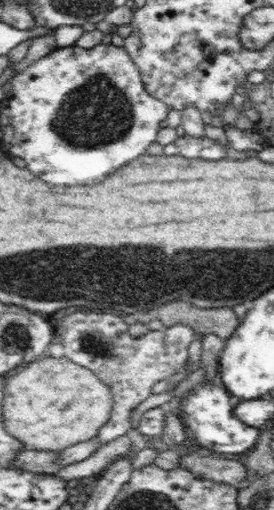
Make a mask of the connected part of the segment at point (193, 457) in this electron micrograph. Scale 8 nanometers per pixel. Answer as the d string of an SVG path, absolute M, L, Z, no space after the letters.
M196 453L185 454L180 456L180 465L197 476L213 480L213 483L229 486L237 486L240 481L251 478L245 464L227 458L204 457Z

